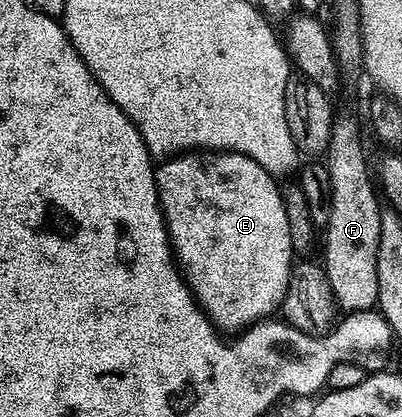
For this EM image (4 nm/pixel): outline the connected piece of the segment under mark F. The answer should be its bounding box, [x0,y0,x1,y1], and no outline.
[321,112,381,310]

